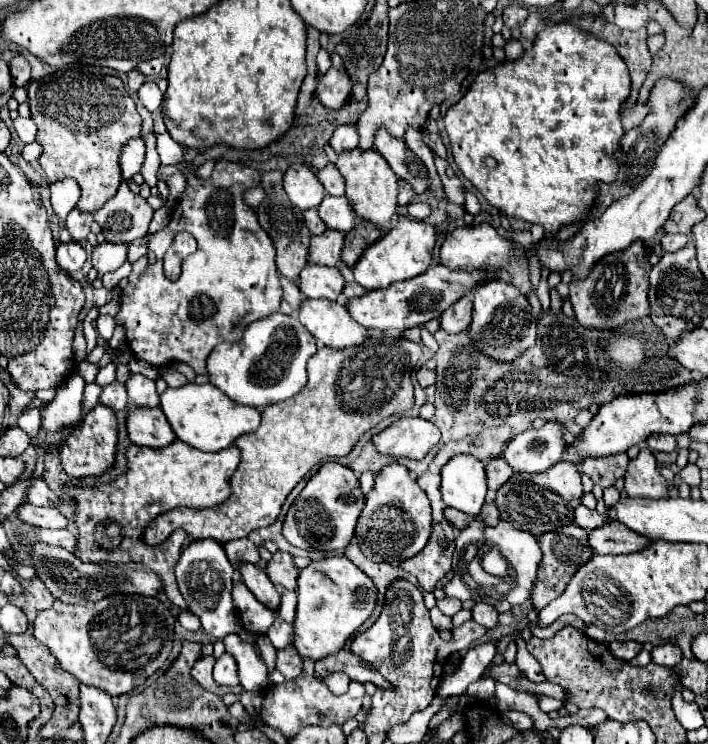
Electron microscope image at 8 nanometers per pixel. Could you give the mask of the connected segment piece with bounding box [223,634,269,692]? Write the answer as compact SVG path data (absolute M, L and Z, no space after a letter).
M229 634L223 642L225 642L227 652L235 658L239 666L241 686L253 692L263 690L269 684L269 680L267 680L267 666L261 658L259 648L251 642L241 640L237 634Z

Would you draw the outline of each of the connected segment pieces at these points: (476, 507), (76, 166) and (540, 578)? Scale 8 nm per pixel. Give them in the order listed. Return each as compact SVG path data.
M469 454L451 458L441 470L443 502L465 514L477 516L485 504L487 480L483 462Z
M61 70L27 84L31 118L39 132L37 142L43 146L39 164L49 182L73 178L81 188L77 210L99 210L113 198L121 184L119 154L125 142L141 136L141 118L119 76L89 74L81 70Z
M569 524L569 526L563 526L561 530L557 532L547 532L539 538L539 546L543 550L543 560L541 560L541 566L539 566L539 574L537 574L537 580L533 584L533 594L531 594L531 602L533 602L533 608L535 610L541 610L545 608L551 600L555 600L557 596L561 596L569 584L569 580L573 578L573 574L577 572L579 566L583 566L585 562L591 560L591 556L595 554L587 542L587 530L583 530L581 526L577 524Z

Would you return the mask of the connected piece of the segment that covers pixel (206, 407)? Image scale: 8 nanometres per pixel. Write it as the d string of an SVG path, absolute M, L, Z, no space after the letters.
M189 382L181 388L167 388L161 394L161 410L165 412L177 438L201 452L219 452L223 448L229 448L239 436L255 432L261 422L257 408L233 402L213 384Z

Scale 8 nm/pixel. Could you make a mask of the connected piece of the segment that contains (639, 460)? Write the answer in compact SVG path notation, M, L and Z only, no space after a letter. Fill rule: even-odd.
M641 448L639 456L629 462L625 474L625 492L629 498L649 498L649 496L667 496L665 478L655 466L655 456L651 450Z

